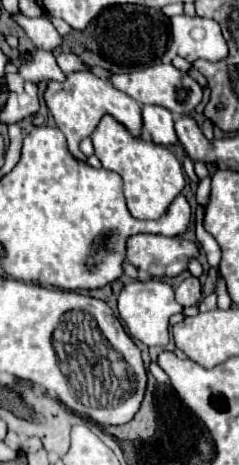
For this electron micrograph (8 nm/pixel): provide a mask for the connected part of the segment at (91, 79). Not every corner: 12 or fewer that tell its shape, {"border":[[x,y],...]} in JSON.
{"border":[[89,70],[49,82],[45,102],[69,152],[105,114],[141,138],[141,104]]}

